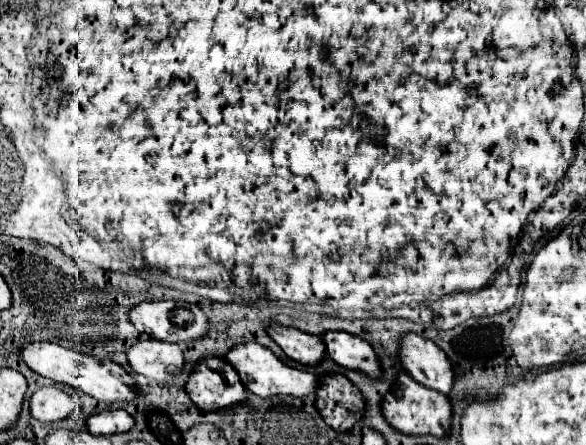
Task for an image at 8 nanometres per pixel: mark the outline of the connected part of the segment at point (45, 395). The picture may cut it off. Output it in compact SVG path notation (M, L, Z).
M39 388L31 396L31 416L41 422L61 422L77 410L69 394L57 388Z

